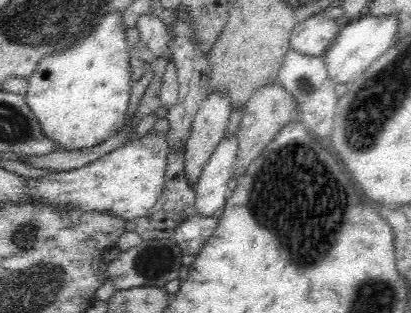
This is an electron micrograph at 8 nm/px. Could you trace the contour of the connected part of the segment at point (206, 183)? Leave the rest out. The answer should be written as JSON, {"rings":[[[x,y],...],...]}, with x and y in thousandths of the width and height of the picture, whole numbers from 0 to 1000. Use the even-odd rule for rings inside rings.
{"rings":[[[574,425],[547,428],[489,550],[474,594],[479,681],[489,687],[540,687],[552,626],[560,623],[555,581],[579,482]]]}

